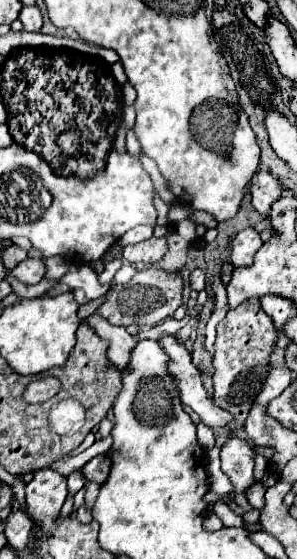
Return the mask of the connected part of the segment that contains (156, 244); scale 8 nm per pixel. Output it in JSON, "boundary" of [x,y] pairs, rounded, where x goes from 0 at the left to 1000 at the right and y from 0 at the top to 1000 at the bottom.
{"boundary":[[[502,426],[468,436],[441,436],[414,444],[414,462],[441,472],[481,469],[481,472],[529,472],[562,451],[562,429],[556,426]]]}

